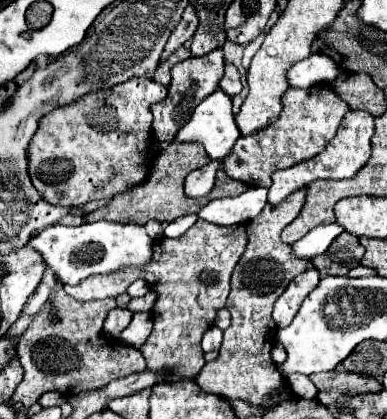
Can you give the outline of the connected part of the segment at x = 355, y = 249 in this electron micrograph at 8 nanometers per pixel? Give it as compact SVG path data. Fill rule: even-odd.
M344 231L334 239L326 253L312 259L312 265L320 271L320 275L346 275L350 269L358 267L362 255L364 247L360 245L358 237Z

